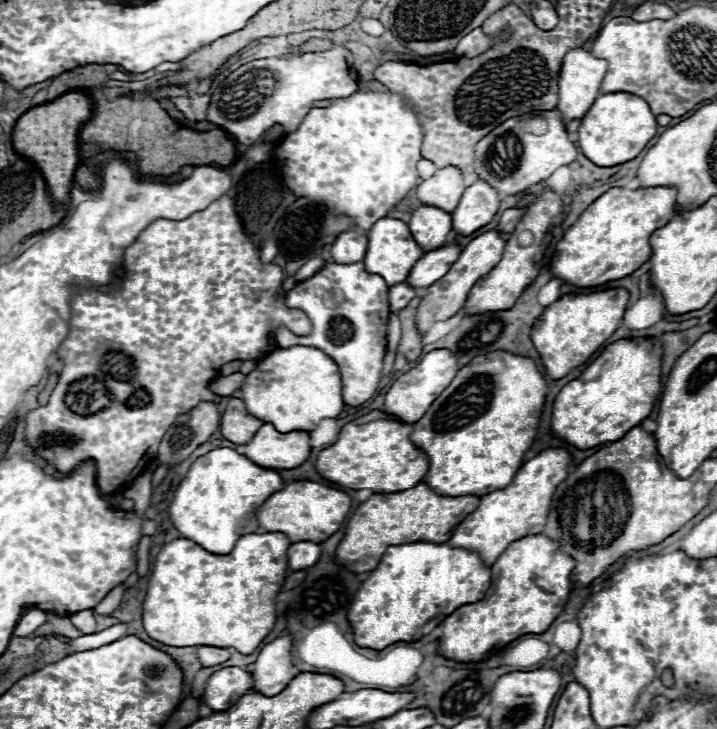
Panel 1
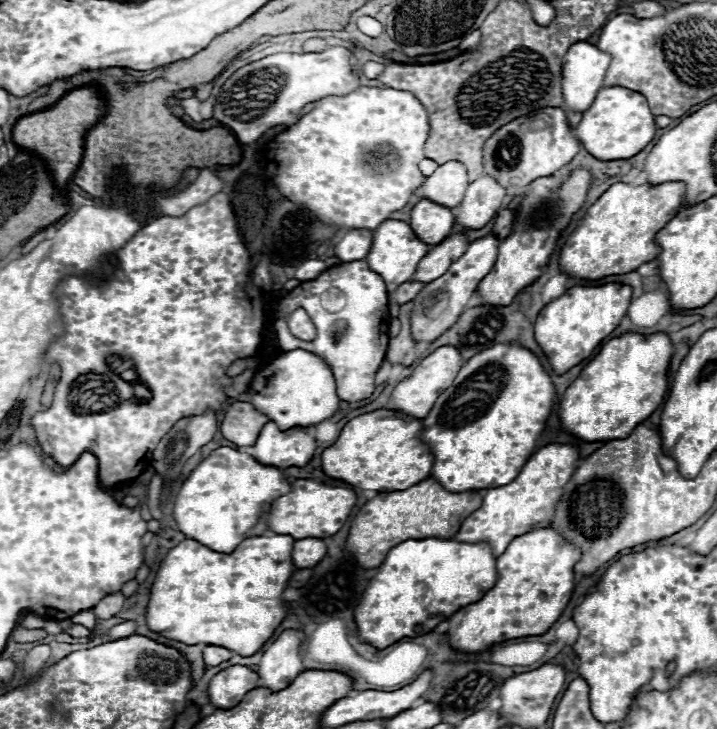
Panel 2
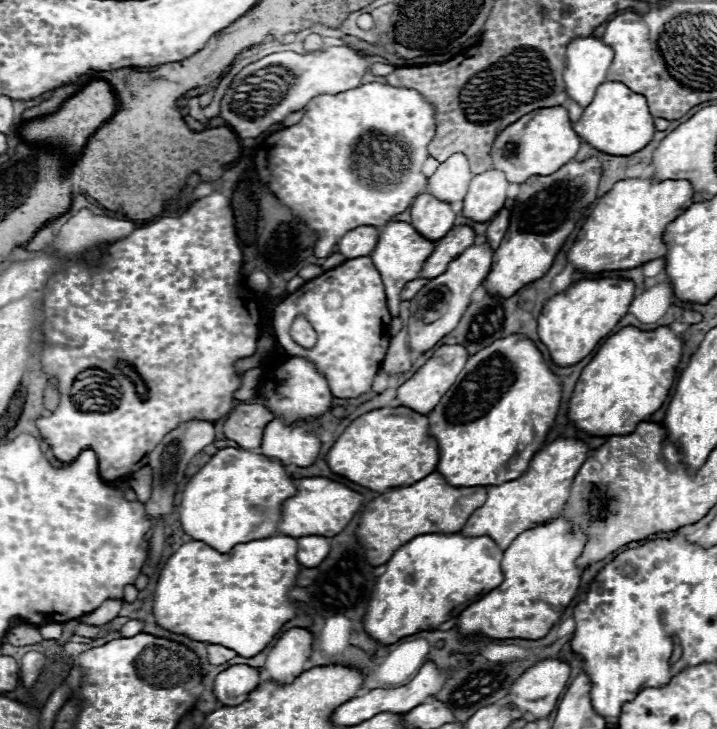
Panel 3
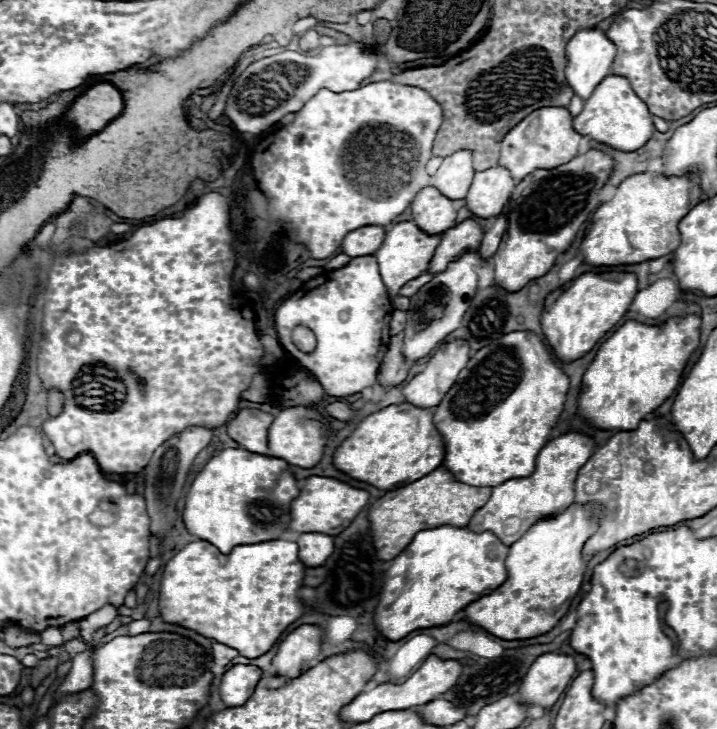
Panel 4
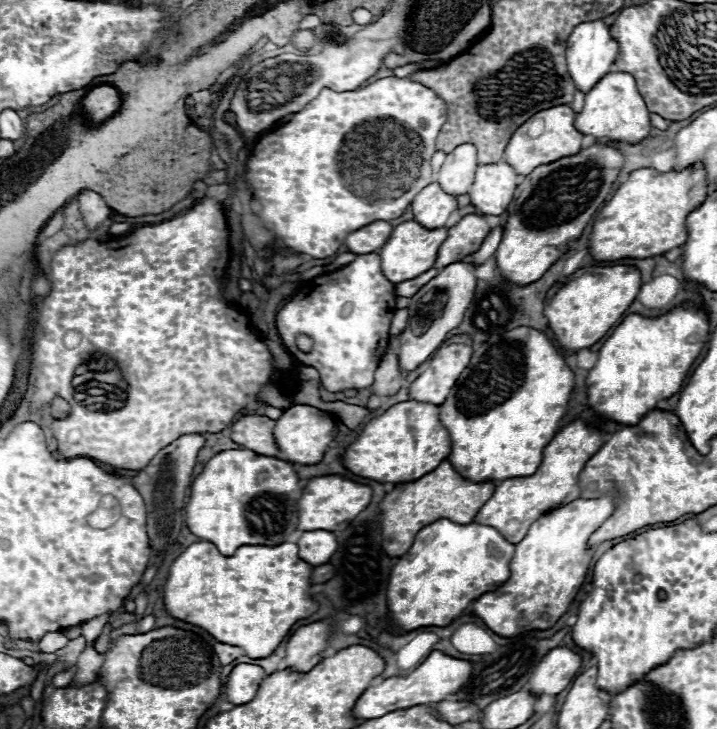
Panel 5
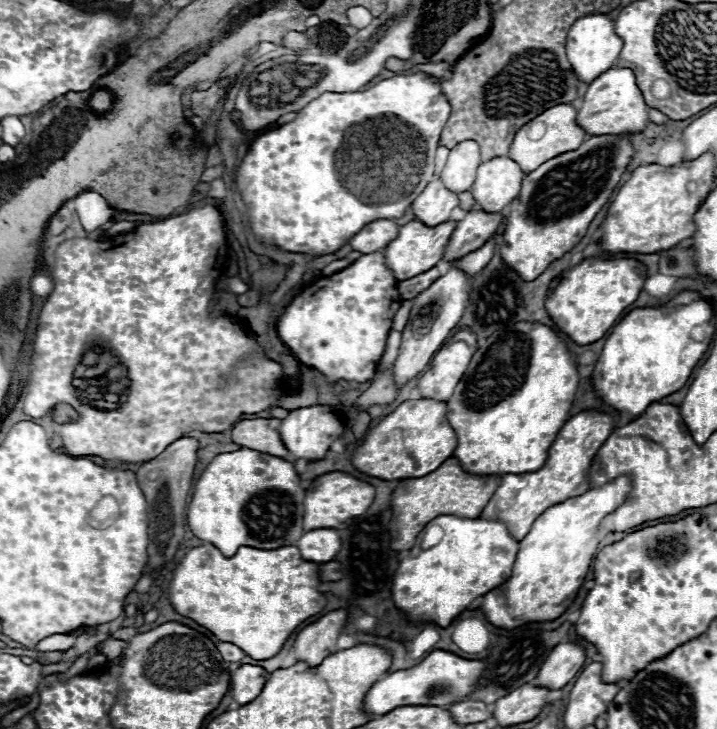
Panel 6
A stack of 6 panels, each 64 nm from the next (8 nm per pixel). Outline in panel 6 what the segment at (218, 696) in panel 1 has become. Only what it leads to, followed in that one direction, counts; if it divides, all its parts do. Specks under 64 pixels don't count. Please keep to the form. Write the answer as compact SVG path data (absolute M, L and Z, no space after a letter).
M242 664L234 674L230 682L230 692L232 698L238 704L248 704L252 702L260 690L264 688L268 680L268 672L262 666L252 666L252 664Z

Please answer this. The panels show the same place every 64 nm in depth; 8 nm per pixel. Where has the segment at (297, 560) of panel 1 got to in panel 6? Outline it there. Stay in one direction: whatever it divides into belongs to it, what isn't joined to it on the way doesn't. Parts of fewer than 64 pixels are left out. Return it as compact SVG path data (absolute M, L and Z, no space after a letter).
M320 528L320 530L310 530L302 534L302 538L296 542L300 548L302 558L308 562L330 562L338 550L340 550L340 538L334 528Z

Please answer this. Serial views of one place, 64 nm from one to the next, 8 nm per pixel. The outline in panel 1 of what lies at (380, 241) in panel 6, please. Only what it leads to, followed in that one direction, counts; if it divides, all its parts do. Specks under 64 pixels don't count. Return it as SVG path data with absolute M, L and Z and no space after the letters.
M348 230L334 240L330 256L336 264L354 264L364 258L366 246L368 246L368 238L364 234Z

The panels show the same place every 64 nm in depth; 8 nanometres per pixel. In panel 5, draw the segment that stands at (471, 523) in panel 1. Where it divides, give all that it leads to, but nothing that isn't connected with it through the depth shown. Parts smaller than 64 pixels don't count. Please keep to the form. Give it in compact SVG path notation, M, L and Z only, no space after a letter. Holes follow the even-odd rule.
M572 422L564 430L560 430L550 444L544 448L542 464L532 476L526 478L508 478L502 480L492 498L480 508L474 522L482 522L484 526L494 526L508 542L518 544L532 522L536 522L546 510L554 510L554 506L564 506L566 502L574 502L580 496L578 490L578 474L582 472L584 464L598 452L602 446L604 432L594 426L586 426L584 422ZM508 522L518 522L516 532L506 532Z

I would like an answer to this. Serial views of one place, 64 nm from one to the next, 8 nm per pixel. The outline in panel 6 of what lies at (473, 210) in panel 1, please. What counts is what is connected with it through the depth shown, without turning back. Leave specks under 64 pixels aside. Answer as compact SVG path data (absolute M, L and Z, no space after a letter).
M506 156L492 158L478 166L472 196L480 210L490 210L492 214L498 214L518 196L522 178L524 172L514 160Z

